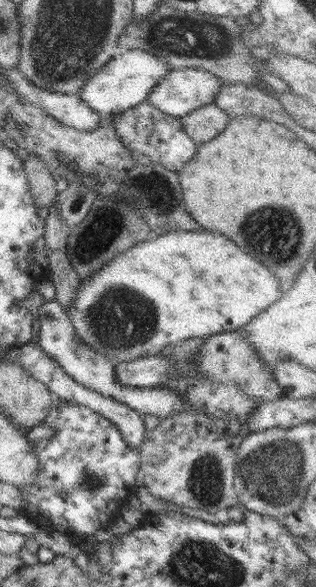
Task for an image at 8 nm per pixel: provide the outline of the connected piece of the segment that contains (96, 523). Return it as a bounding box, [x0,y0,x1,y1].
[18,403,141,541]

